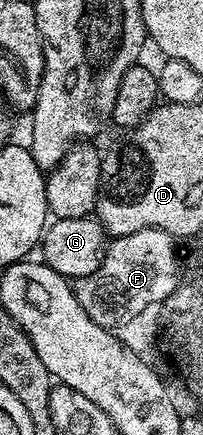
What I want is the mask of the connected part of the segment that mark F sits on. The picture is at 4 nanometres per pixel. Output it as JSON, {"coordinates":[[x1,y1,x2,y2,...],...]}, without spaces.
{"coordinates":[[160,228,149,230,137,230,137,234,114,237,106,245,103,255,103,264,87,277,81,277,74,281,75,297,81,302,81,310,97,322,97,326,114,330,119,326,125,326,130,319,138,319,146,308,159,306,162,300,173,297,180,291,181,271,179,272,179,252,175,249,176,237,171,236]]}

